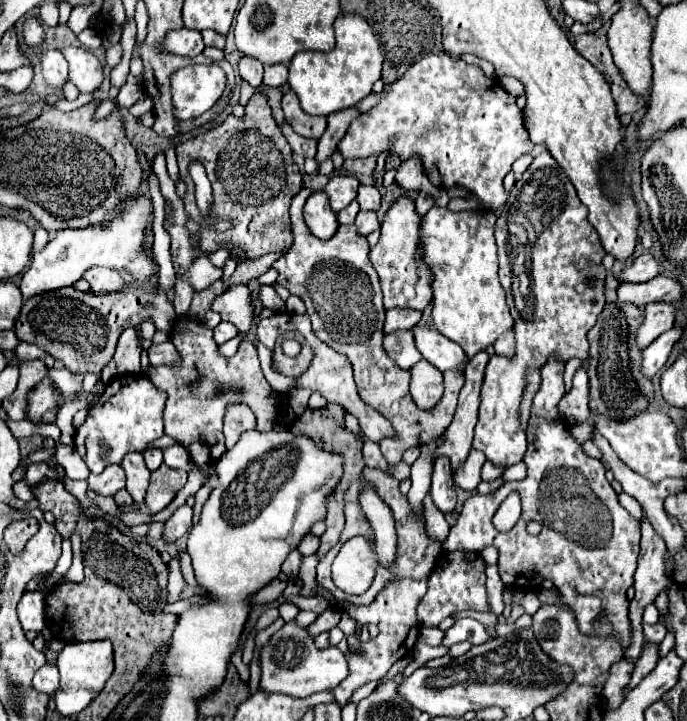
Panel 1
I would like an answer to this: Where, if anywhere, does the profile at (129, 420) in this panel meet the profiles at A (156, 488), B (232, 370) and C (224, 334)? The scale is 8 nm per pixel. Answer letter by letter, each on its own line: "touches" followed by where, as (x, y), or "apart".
A: apart
B: touches (163, 411)
C: apart

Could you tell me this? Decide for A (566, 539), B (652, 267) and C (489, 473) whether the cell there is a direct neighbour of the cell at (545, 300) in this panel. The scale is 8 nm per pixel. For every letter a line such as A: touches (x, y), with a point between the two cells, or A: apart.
A: touches (556, 357)
B: apart
C: touches (495, 463)

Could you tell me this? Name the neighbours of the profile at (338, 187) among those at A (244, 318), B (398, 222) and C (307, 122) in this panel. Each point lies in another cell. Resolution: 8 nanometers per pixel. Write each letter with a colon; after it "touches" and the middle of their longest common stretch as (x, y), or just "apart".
A: apart
B: apart
C: apart

